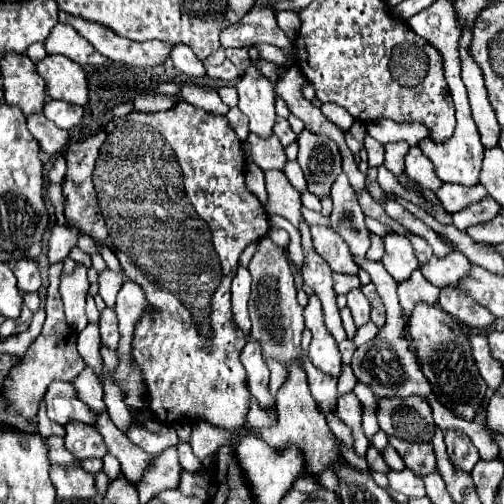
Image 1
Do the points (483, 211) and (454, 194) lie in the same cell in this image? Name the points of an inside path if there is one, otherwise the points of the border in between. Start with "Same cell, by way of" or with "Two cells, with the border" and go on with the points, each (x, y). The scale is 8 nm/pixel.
Two cells, with the border (452, 215), (468, 208), (471, 204), (481, 203), (481, 200), (484, 200), (488, 195)

